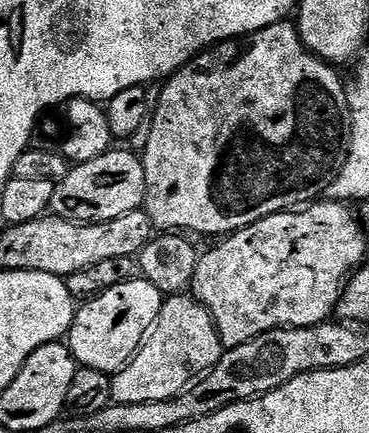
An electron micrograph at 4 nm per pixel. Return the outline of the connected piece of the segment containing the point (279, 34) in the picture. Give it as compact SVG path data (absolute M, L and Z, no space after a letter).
M286 18L275 22L271 26L267 26L263 30L258 32L252 32L246 36L236 36L234 40L223 40L220 44L213 45L212 48L207 48L205 51L198 54L194 60L190 60L185 67L180 68L172 76L168 77L164 81L165 89L161 92L161 97L156 97L155 107L151 112L151 123L148 125L147 133L149 137L145 140L145 152L143 151L143 159L145 162L145 173L147 174L147 194L145 195L145 207L143 211L149 216L150 225L157 230L184 230L186 233L202 232L205 236L217 236L213 238L224 238L234 232L240 230L240 228L246 228L251 226L255 222L259 222L263 218L267 218L271 214L276 212L287 212L296 209L298 206L308 205L310 202L316 201L318 197L322 195L328 189L328 186L332 180L334 180L339 174L339 170L344 166L345 159L349 157L349 134L351 131L351 113L349 110L349 97L347 95L347 88L341 85L341 76L337 72L338 69L334 67L330 61L323 60L317 56L304 44L301 40L301 35L297 29L296 23L292 19Z

